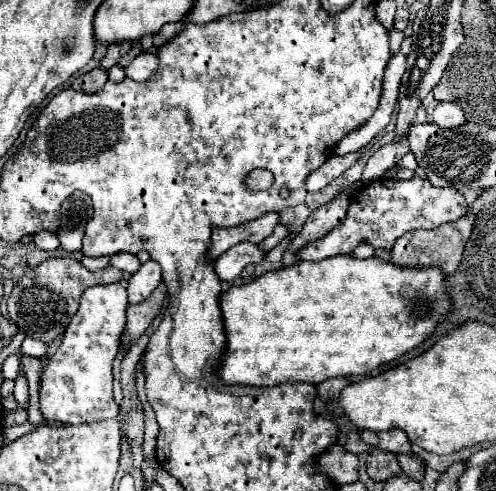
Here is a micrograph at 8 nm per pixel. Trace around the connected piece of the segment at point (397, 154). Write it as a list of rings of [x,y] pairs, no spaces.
[[[401,140],[401,142],[393,142],[393,144],[385,144],[381,146],[369,160],[367,160],[367,166],[363,170],[363,182],[371,182],[371,180],[377,180],[383,176],[383,172],[387,168],[391,168],[403,154],[409,152],[409,144],[407,140]]]

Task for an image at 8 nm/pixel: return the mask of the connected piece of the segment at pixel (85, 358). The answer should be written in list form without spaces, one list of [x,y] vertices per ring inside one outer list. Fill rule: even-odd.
[[[121,284],[91,286],[83,292],[79,310],[41,376],[39,404],[45,420],[81,424],[109,420],[119,414],[119,406],[113,400],[113,360],[121,344],[125,308],[127,290]]]

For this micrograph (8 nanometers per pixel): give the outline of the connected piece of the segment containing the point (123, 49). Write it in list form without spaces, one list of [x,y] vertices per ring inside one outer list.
[[[121,42],[121,44],[111,44],[109,48],[107,48],[107,54],[105,54],[105,58],[99,62],[99,68],[103,68],[103,70],[109,70],[111,66],[115,66],[115,64],[119,64],[119,60],[127,54],[131,50],[131,42]]]

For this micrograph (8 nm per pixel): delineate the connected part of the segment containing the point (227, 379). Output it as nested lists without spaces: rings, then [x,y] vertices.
[[[335,256],[335,258],[325,258],[321,262],[297,262],[293,266],[285,266],[281,270],[267,272],[253,282],[241,284],[241,286],[231,286],[227,292],[221,294],[219,298],[221,314],[223,314],[223,326],[225,326],[225,348],[221,354],[221,362],[217,366],[217,378],[225,384],[243,384],[243,386],[277,386],[285,382],[309,382],[309,384],[319,384],[327,378],[337,378],[337,376],[365,376],[371,370],[375,370],[381,364],[387,364],[405,352],[413,350],[415,346],[423,344],[425,338],[433,332],[435,324],[445,318],[445,314],[451,308],[451,302],[445,294],[445,278],[437,268],[399,268],[393,266],[391,262],[383,262],[379,258],[365,258],[357,260],[353,256]]]

